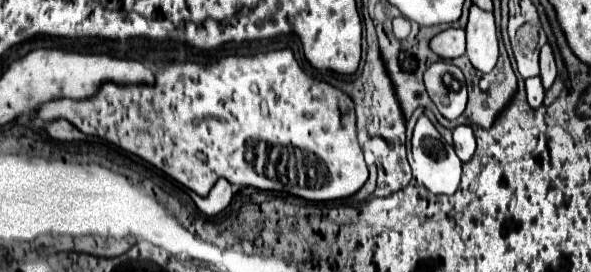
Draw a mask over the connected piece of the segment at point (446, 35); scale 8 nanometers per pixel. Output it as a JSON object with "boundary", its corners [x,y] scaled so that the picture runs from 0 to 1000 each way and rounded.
{"boundary":[[[753,107],[729,143],[729,180],[750,217],[770,217],[787,195],[787,114]]]}

